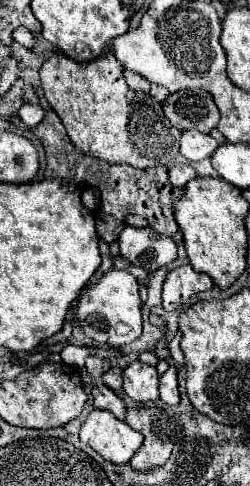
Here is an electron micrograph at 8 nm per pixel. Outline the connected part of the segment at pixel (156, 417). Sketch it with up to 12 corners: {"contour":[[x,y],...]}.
{"contour":[[158,406],[128,408],[144,434],[134,470],[162,466],[182,438],[180,418]]}

